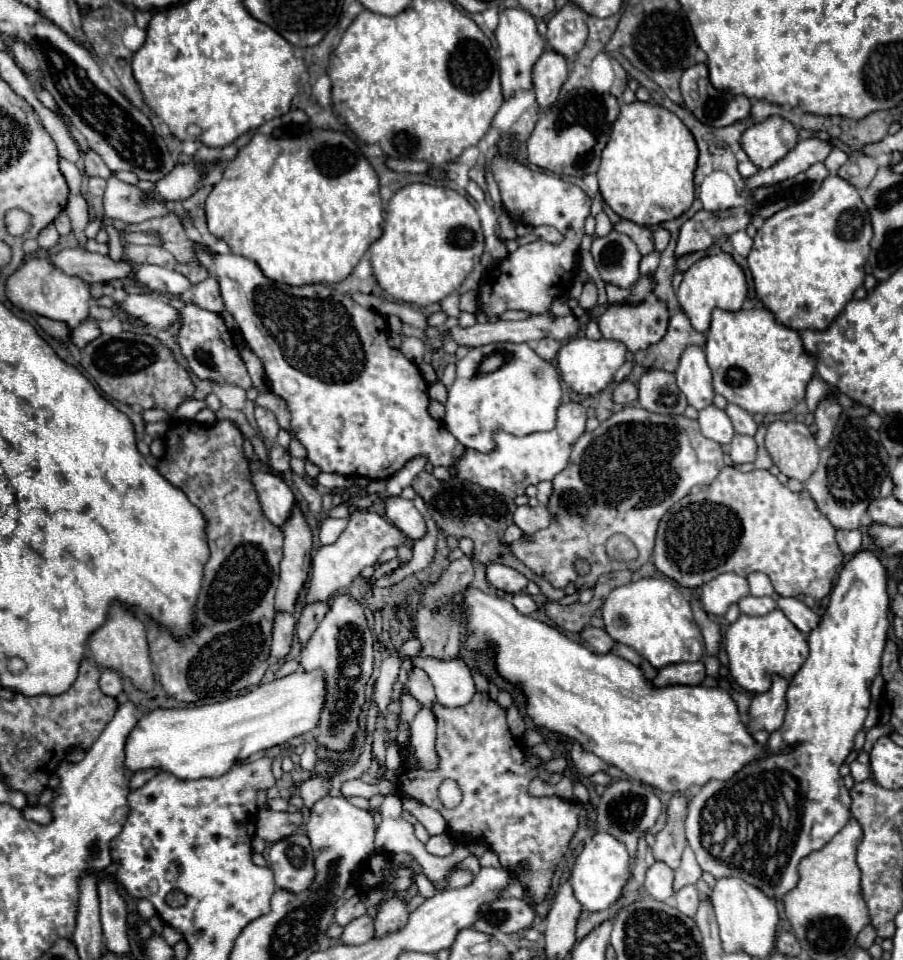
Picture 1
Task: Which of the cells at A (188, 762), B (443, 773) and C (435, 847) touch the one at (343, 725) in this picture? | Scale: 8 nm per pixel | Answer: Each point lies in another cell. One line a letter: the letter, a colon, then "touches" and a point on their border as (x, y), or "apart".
A: touches (325, 693)
B: apart
C: apart

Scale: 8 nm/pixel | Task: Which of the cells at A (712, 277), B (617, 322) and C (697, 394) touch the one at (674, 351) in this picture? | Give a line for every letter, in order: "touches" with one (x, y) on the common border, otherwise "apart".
A: touches (691, 323)
B: touches (659, 339)
C: touches (683, 351)

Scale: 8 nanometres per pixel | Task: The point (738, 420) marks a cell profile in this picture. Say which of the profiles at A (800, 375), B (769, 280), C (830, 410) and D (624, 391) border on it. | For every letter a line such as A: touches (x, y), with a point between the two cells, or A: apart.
A: touches (740, 407)
B: apart
C: apart
D: apart

